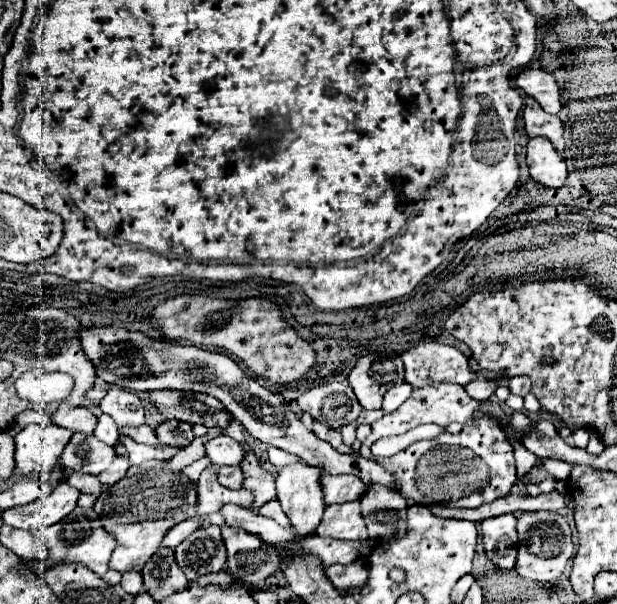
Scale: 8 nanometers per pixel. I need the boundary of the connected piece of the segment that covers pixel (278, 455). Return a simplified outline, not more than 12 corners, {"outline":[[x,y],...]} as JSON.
{"outline":[[268,449],[270,463],[288,465],[300,461],[298,457],[286,451]]}

